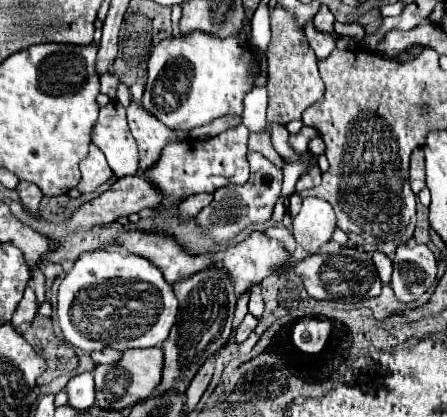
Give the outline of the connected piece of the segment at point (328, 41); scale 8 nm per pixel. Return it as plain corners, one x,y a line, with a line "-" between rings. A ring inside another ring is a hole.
308,22
308,26
304,26
304,32
306,32
306,38
312,46
312,50
316,52
318,60
324,60
330,56
330,52
336,48
336,34
324,34
324,32
318,32
314,28
312,22

